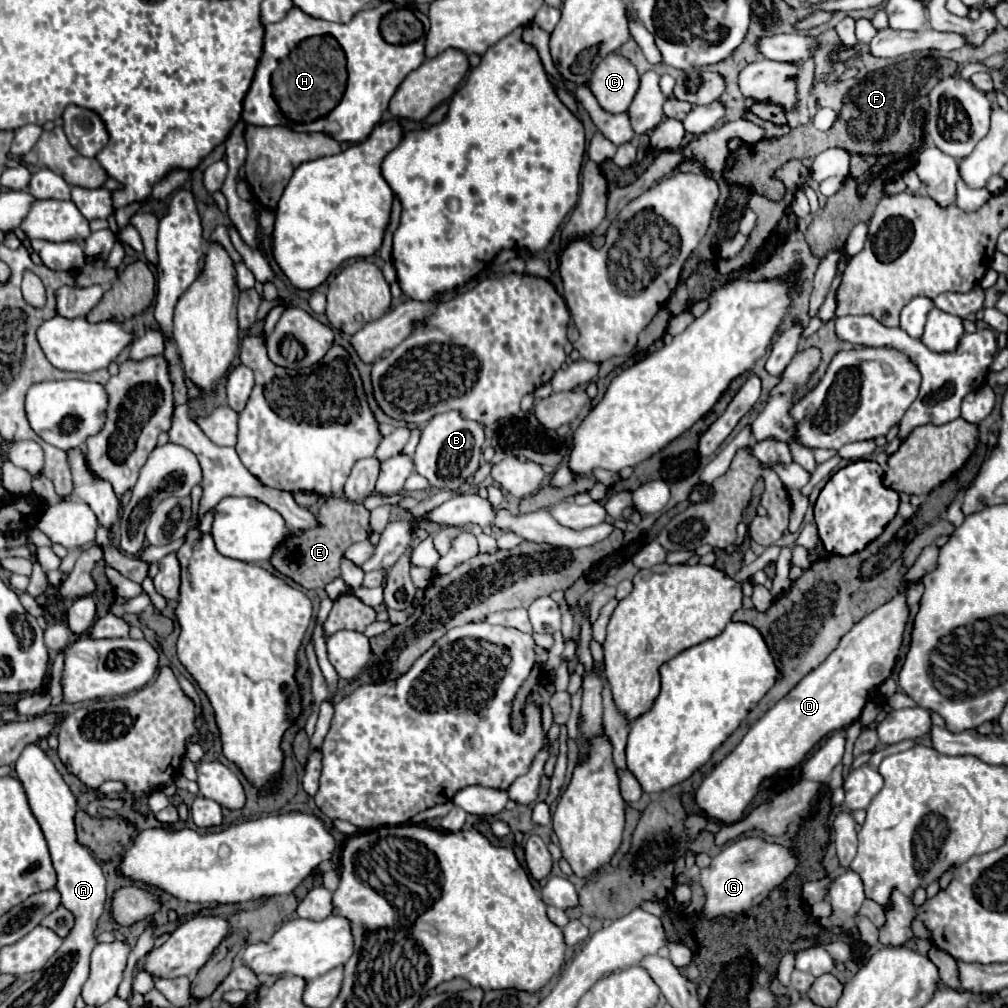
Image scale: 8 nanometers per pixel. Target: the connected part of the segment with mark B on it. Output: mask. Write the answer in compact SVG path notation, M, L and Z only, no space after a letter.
M446 412L434 416L420 434L420 442L414 452L414 468L438 490L460 490L470 476L478 470L484 444L484 428L472 420L464 420L458 412Z

